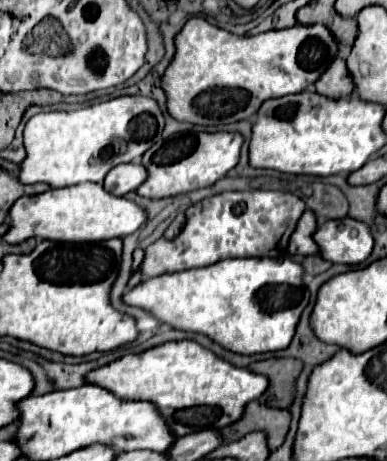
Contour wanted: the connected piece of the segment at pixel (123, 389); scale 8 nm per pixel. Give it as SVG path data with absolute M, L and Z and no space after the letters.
M195 340L165 342L141 354L127 354L99 370L89 372L87 382L113 390L119 398L149 400L157 404L159 412L177 436L207 428L219 430L241 420L245 406L269 388L269 380L263 374L235 366Z

